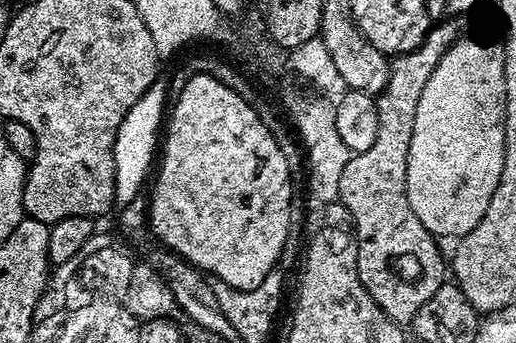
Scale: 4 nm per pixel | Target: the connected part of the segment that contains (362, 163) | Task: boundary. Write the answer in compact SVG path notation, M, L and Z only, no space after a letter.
M445 20L438 26L434 26L424 42L418 48L414 48L405 54L395 55L391 59L390 80L386 82L386 88L382 93L375 95L378 104L378 137L374 144L366 148L366 152L353 154L352 159L346 164L342 172L342 184L340 185L339 201L350 212L354 223L356 235L356 247L358 248L358 276L362 284L374 296L374 300L396 322L407 323L413 314L438 292L438 288L446 280L446 258L440 255L436 247L437 239L414 216L414 208L410 208L410 200L406 192L406 164L410 156L410 136L414 136L414 112L418 112L418 100L422 100L422 88L426 88L426 80L434 72L438 60L448 51L449 46L455 44L461 37L459 21Z

